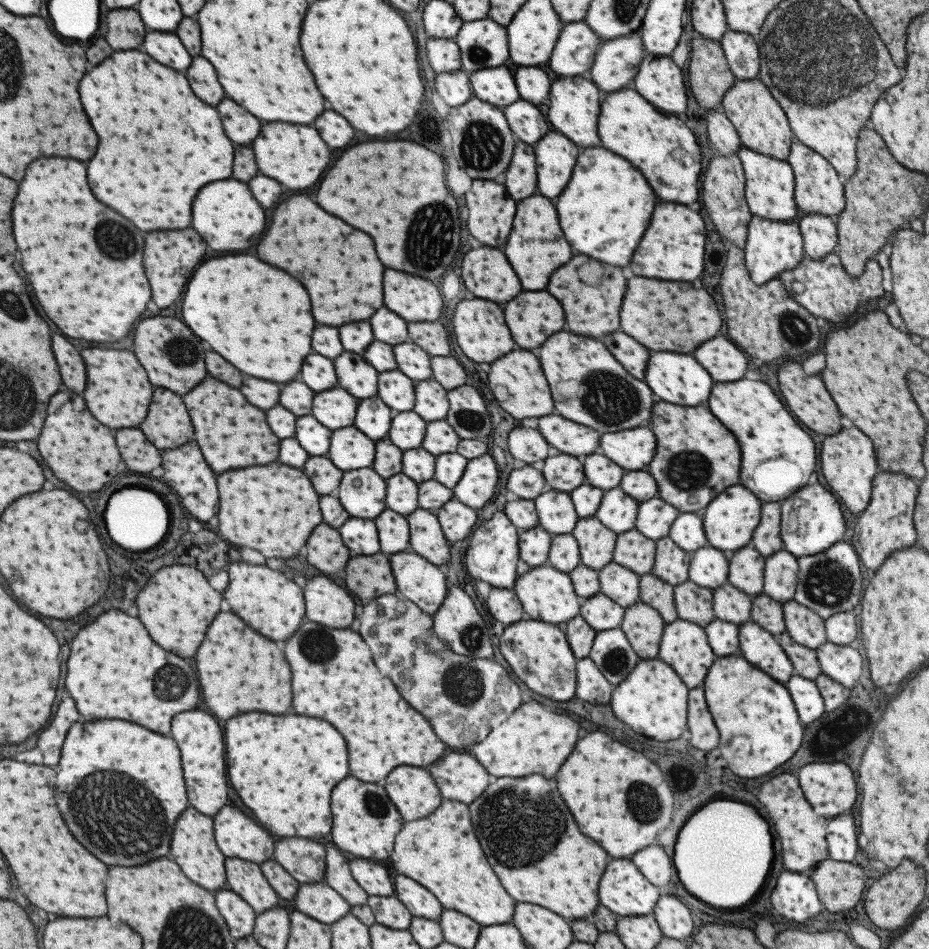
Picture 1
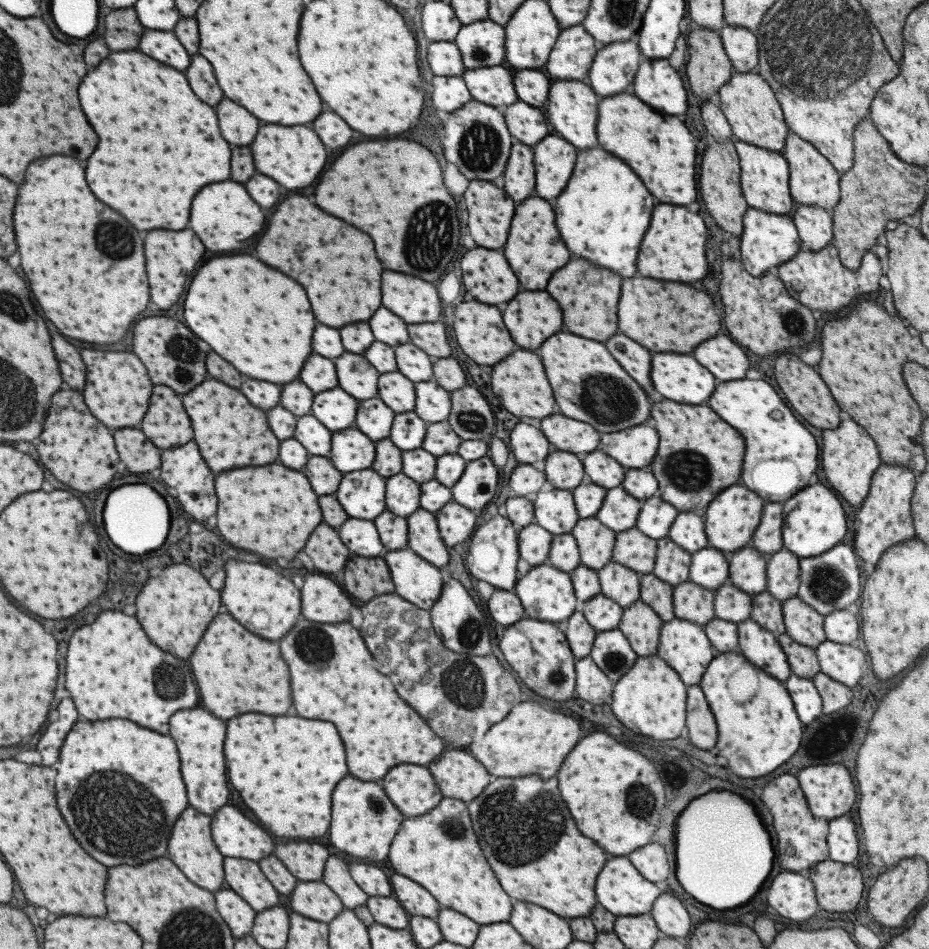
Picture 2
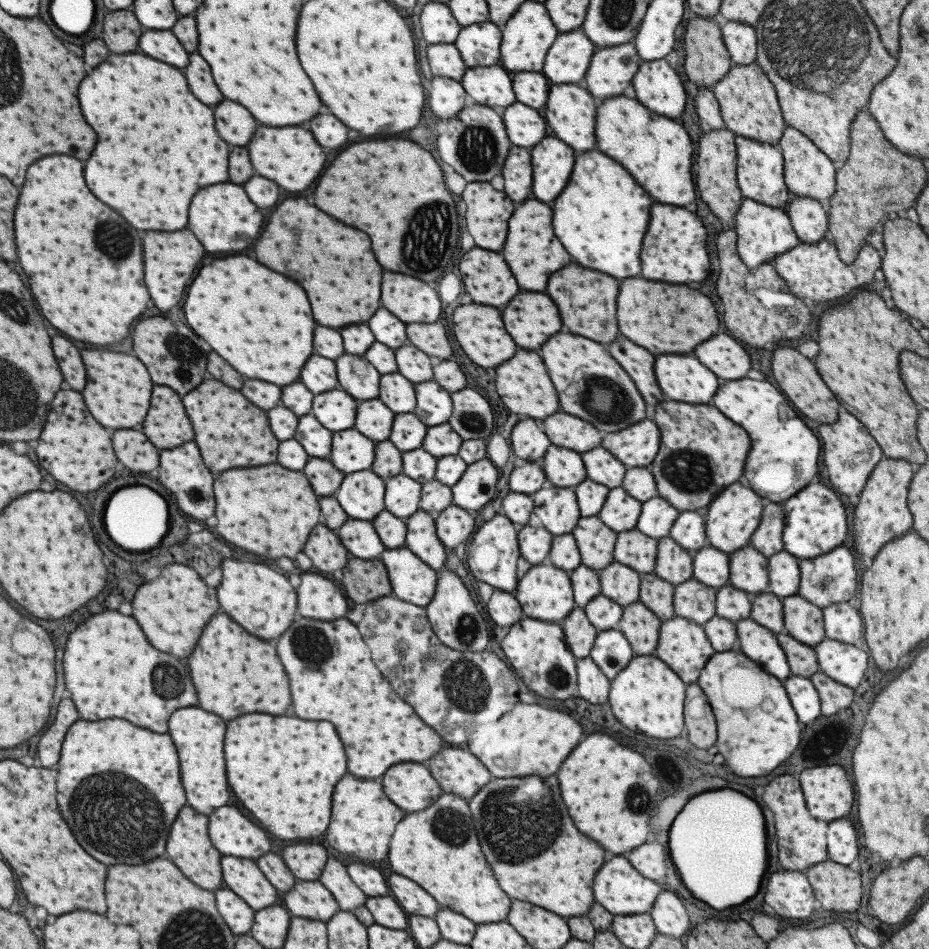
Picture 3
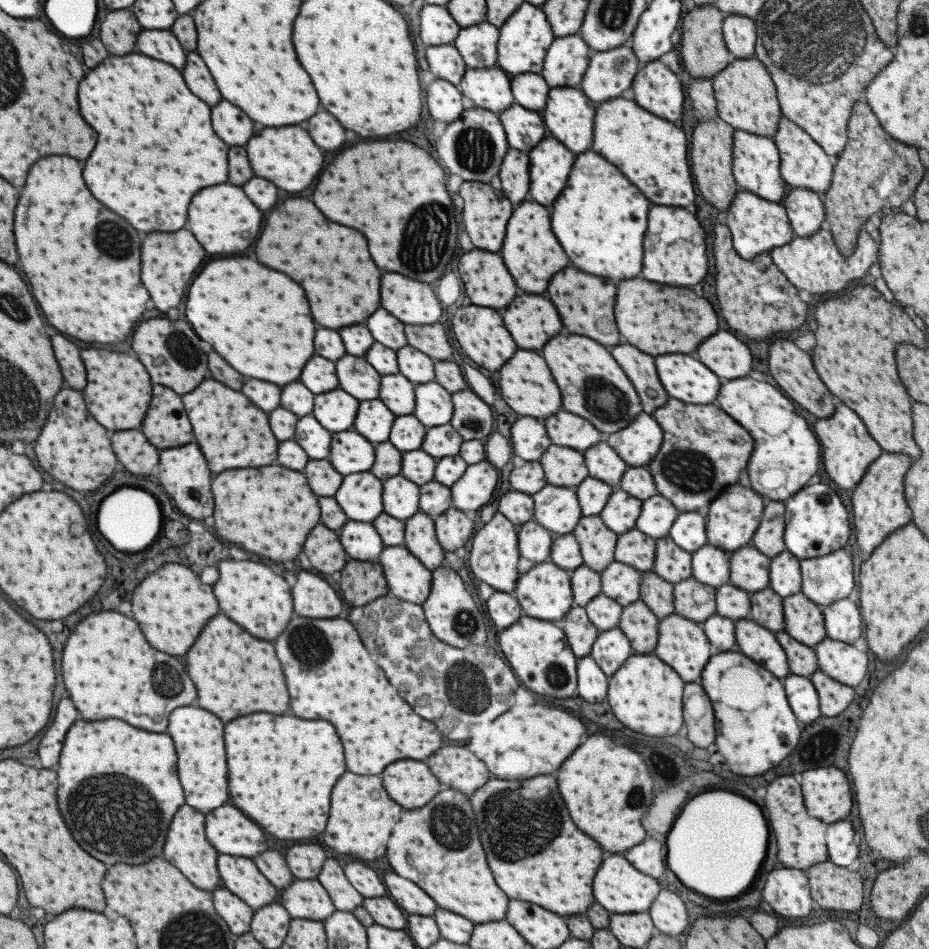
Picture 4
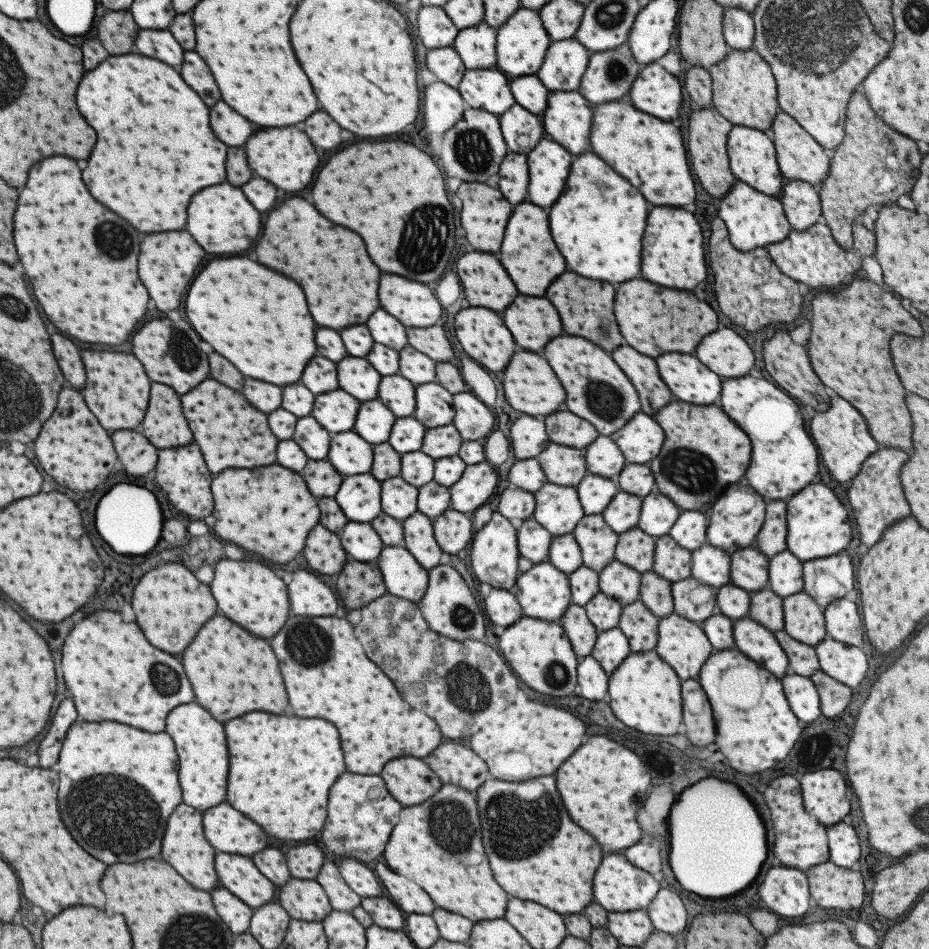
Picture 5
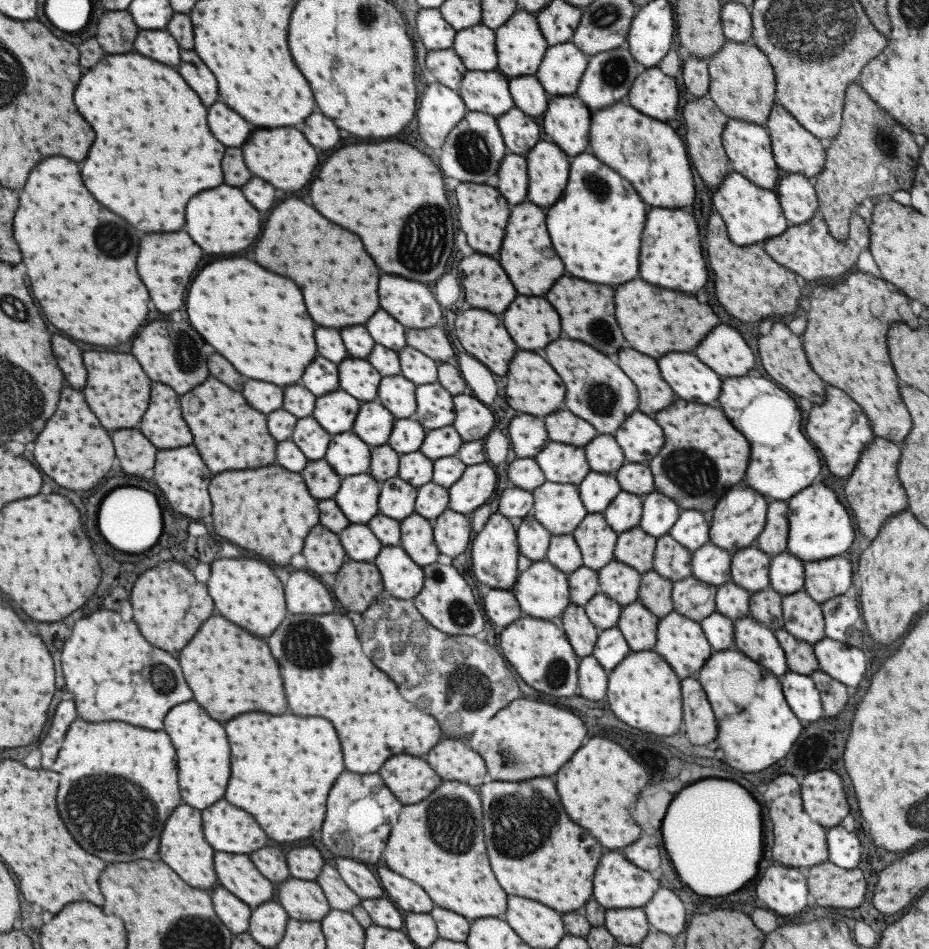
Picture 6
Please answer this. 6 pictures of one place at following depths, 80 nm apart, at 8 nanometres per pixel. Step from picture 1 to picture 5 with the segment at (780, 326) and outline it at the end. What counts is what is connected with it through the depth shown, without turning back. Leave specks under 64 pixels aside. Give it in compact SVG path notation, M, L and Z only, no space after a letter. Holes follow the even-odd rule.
M715 218L711 222L709 238L709 268L715 278L715 294L721 312L747 332L764 330L769 324L795 322L801 312L802 296L799 295L798 282L791 280L773 264L764 247L749 252L739 252L731 246L724 222Z

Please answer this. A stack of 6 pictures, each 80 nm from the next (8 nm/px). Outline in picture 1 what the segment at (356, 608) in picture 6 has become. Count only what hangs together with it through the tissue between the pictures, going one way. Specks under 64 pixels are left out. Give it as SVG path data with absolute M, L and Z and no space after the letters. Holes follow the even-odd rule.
M377 551L373 556L351 555L344 566L345 586L361 600L396 593L389 557Z

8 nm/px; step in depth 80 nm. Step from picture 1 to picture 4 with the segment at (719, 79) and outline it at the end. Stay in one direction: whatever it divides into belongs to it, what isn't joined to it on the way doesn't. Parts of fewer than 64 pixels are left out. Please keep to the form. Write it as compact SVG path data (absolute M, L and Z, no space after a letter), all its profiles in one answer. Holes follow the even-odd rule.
M712 4L694 6L691 11L687 11L680 20L682 35L679 42L679 52L683 61L684 70L690 78L709 78L723 70L730 62L734 61L734 56L727 50L722 38L722 22L724 14L717 10Z

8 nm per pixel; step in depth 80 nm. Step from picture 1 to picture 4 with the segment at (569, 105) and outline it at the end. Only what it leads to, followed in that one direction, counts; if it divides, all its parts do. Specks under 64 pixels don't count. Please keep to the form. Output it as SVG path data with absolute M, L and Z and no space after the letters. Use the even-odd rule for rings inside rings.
M550 88L543 112L544 127L571 152L591 146L593 104L575 88Z

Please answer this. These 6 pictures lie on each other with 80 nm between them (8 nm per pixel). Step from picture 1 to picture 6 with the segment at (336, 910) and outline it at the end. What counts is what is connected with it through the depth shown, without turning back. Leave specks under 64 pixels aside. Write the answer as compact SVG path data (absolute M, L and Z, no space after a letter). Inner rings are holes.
M289 878L277 888L277 902L293 920L319 922L330 909L318 884L297 878Z

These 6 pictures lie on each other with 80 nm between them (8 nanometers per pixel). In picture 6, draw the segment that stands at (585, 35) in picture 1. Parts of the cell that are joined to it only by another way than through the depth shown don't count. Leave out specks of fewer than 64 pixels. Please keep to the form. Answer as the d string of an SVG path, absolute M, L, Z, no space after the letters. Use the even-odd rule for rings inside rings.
M570 41L548 46L533 75L548 97L549 94L573 94L586 69L587 61L587 55Z

